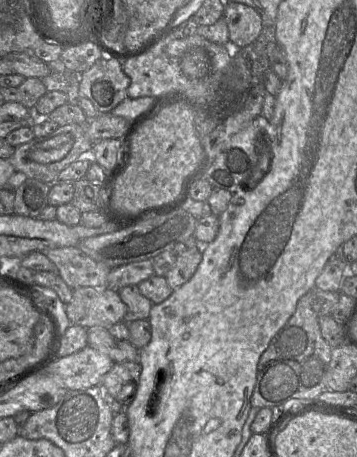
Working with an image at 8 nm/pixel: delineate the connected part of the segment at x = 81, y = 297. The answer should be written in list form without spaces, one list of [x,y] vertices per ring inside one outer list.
[[[94,287],[72,289],[72,299],[65,306],[71,324],[89,328],[109,328],[124,321],[127,306],[118,291]]]

